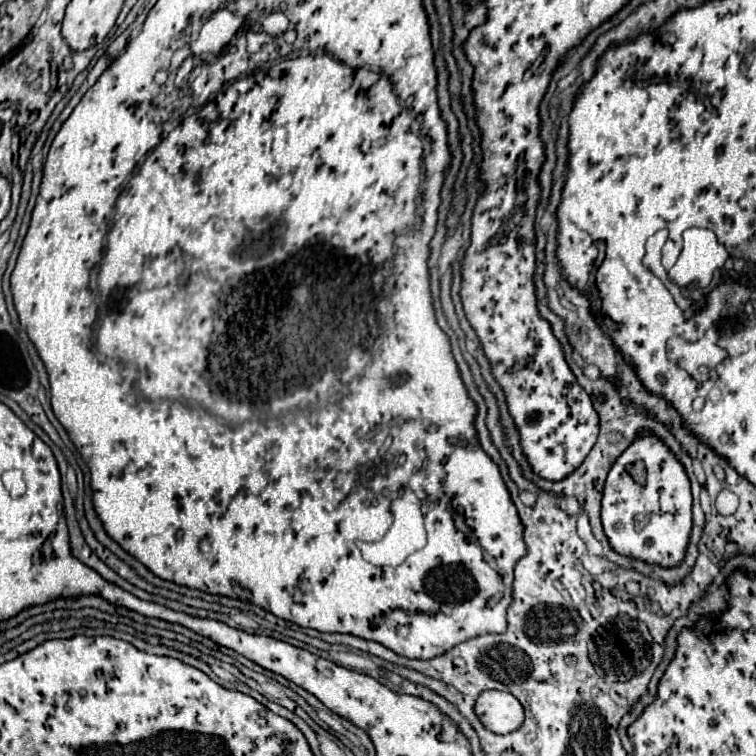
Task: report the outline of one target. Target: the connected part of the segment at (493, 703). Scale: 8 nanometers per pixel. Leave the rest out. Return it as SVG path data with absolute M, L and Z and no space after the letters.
M484 690L474 704L474 712L484 728L494 734L514 732L524 718L522 704L512 694L500 690Z

